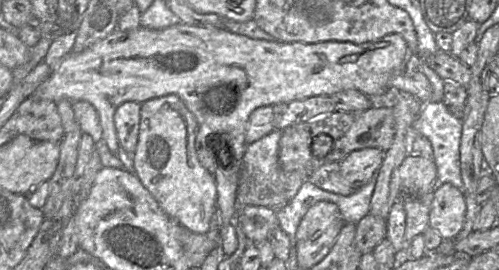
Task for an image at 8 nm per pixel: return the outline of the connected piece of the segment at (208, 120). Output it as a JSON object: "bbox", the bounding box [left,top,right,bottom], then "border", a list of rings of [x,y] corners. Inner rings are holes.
{"bbox":[34,23,410,227],"border":[[[179,23],[173,26],[170,26],[161,30],[148,29],[142,26],[130,31],[121,31],[115,29],[111,34],[109,34],[104,39],[94,43],[87,49],[82,52],[74,53],[71,52],[67,55],[56,67],[56,69],[51,73],[51,75],[41,83],[34,92],[34,96],[40,99],[46,99],[54,101],[55,103],[61,100],[70,100],[71,102],[75,101],[87,101],[91,103],[96,109],[100,124],[102,127],[102,139],[103,142],[107,145],[109,150],[113,154],[117,154],[118,149],[120,148],[118,136],[116,132],[114,115],[117,108],[125,102],[137,102],[142,104],[151,99],[167,96],[167,95],[177,95],[185,103],[187,108],[196,118],[199,126],[206,125],[208,126],[212,133],[216,136],[220,134],[226,141],[224,145],[224,154],[228,155],[227,158],[222,160],[220,164],[218,163],[217,170],[214,174],[216,188],[217,188],[217,199],[216,199],[216,210],[215,213],[219,215],[221,227],[230,225],[236,221],[236,194],[239,186],[240,170],[243,160],[243,156],[246,149],[245,135],[247,122],[250,114],[259,107],[264,106],[274,106],[276,104],[289,103],[296,100],[303,100],[306,98],[314,96],[332,96],[335,93],[345,91],[345,90],[358,90],[367,96],[380,96],[387,92],[390,88],[390,80],[404,72],[404,65],[407,58],[410,55],[410,49],[404,40],[404,38],[397,33],[391,33],[383,36],[382,38],[376,41],[365,42],[363,44],[355,44],[350,41],[323,41],[317,43],[305,43],[305,42],[282,42],[277,40],[263,40],[263,39],[253,39],[248,36],[239,35],[228,31],[226,28],[216,28],[216,27],[197,27],[190,26],[184,23]]]}

